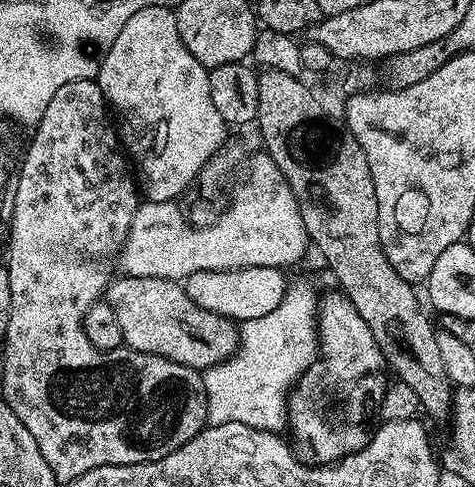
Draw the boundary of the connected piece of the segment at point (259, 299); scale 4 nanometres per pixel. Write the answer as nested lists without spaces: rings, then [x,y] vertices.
[[[273,267],[228,269],[225,272],[199,271],[184,280],[186,293],[199,307],[236,323],[261,318],[280,305],[286,290],[284,270]]]

